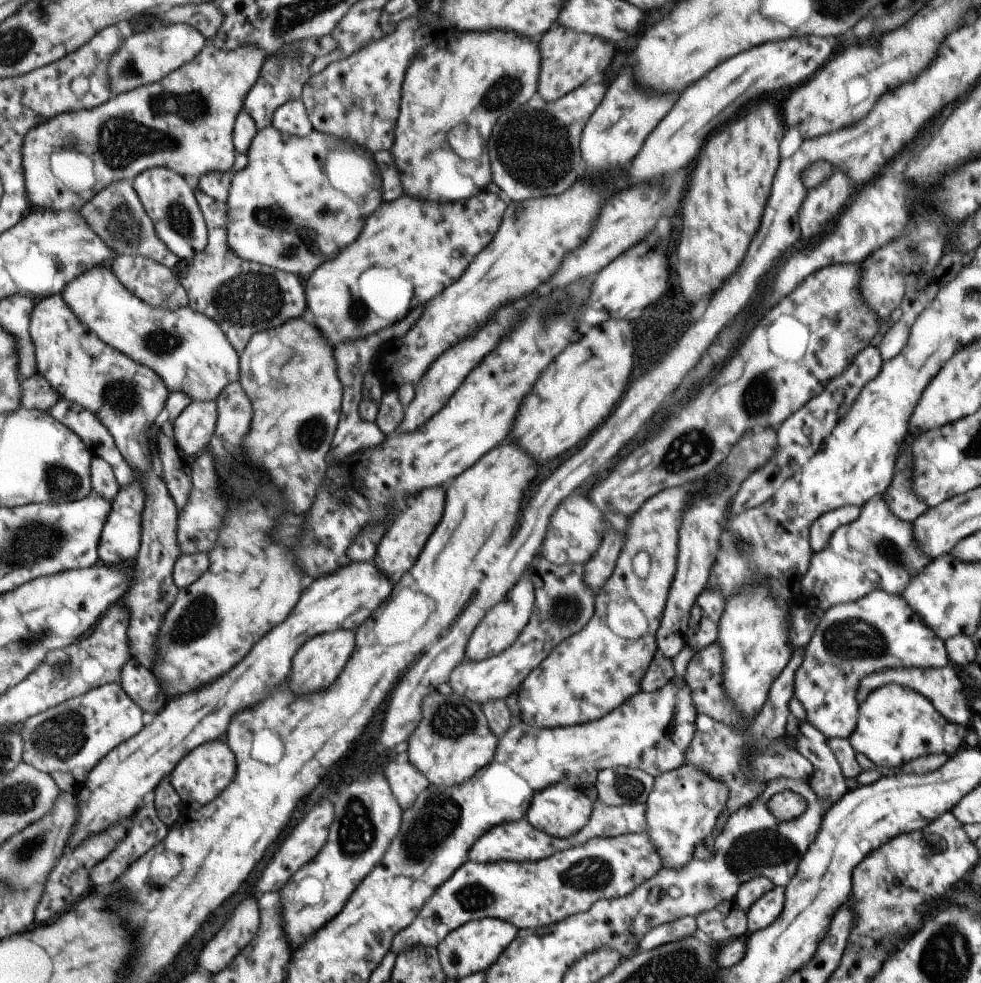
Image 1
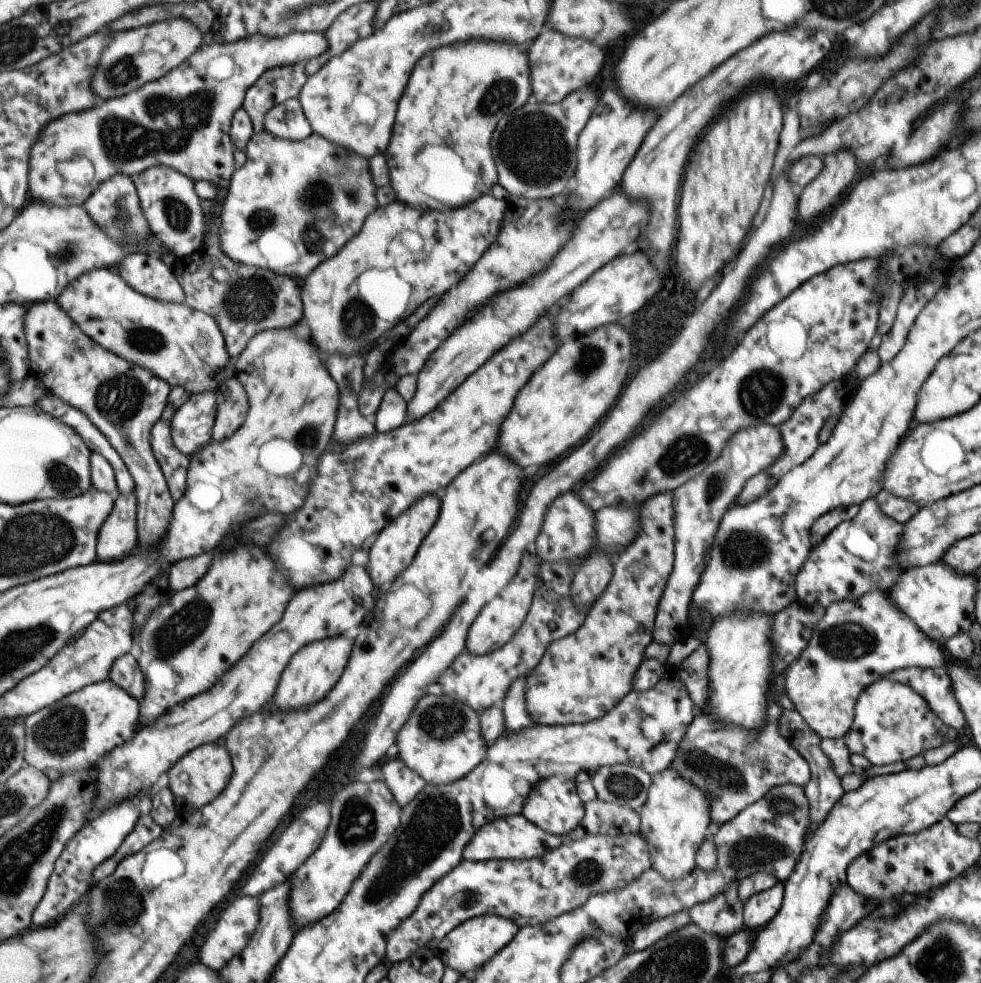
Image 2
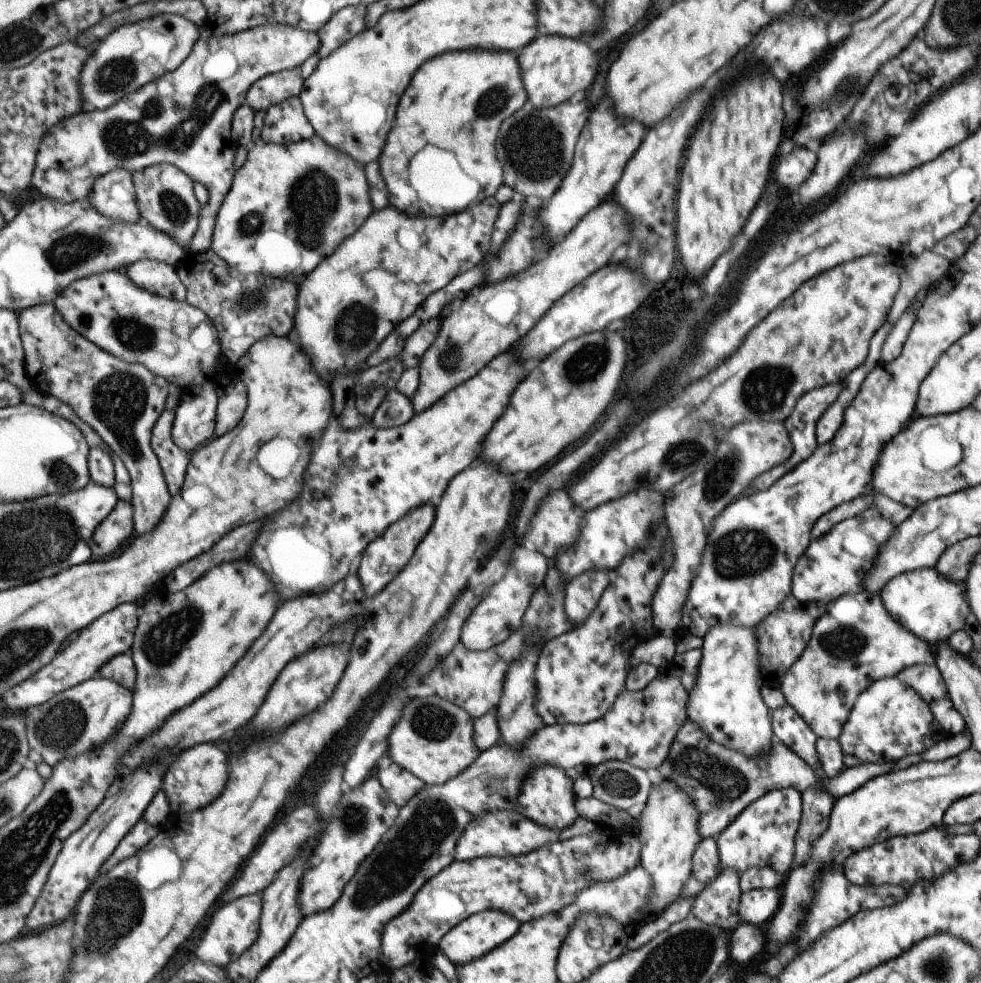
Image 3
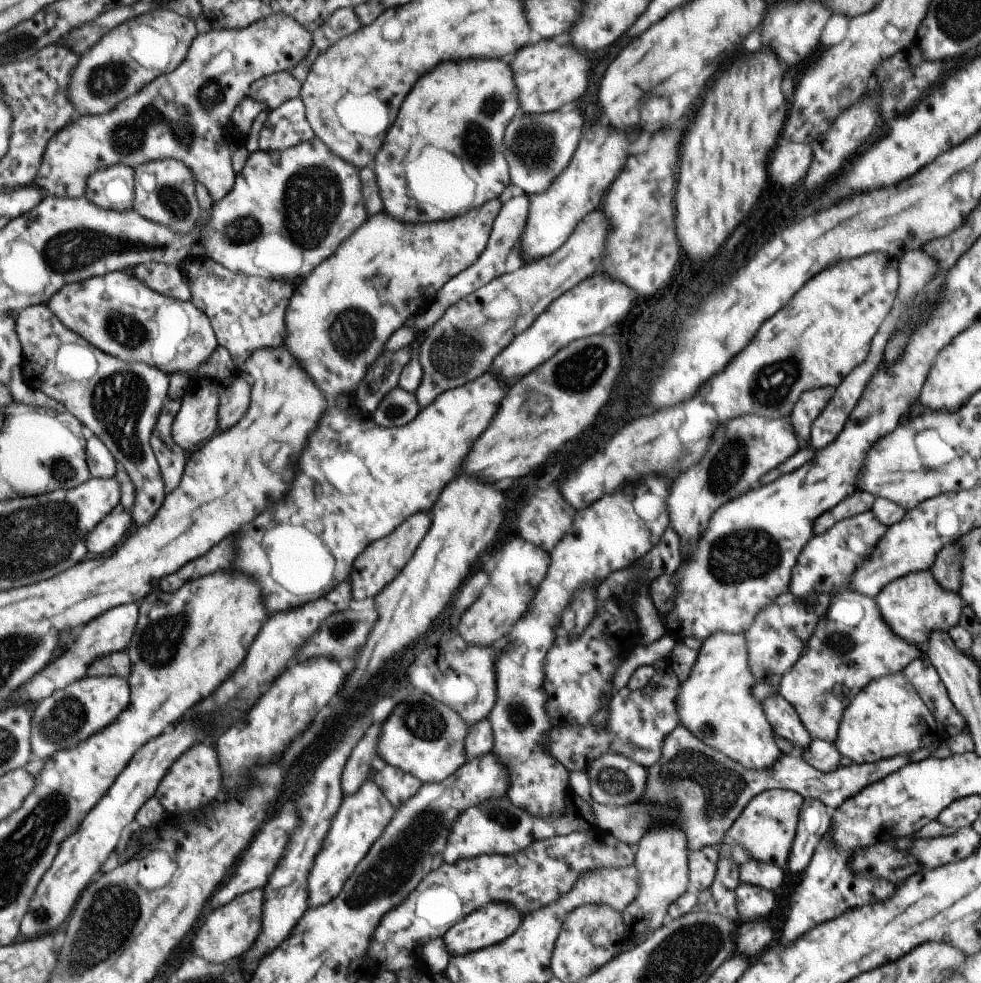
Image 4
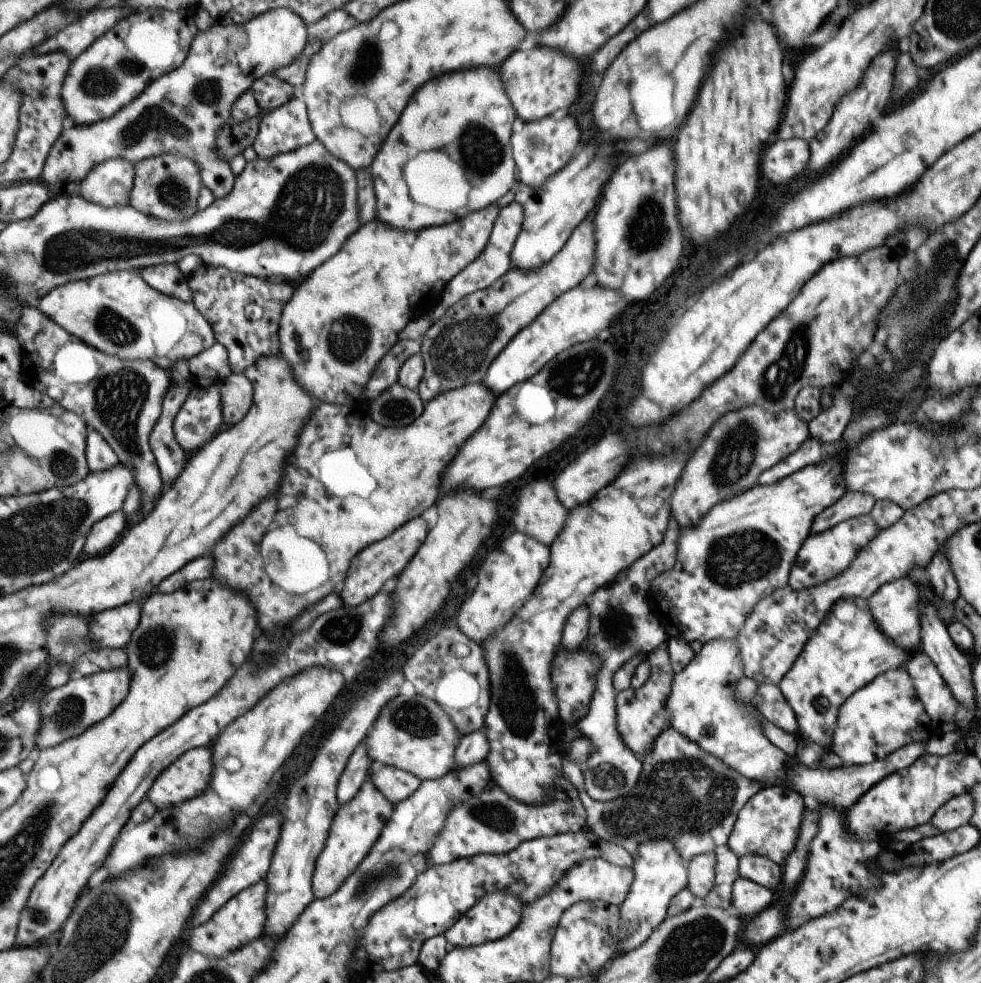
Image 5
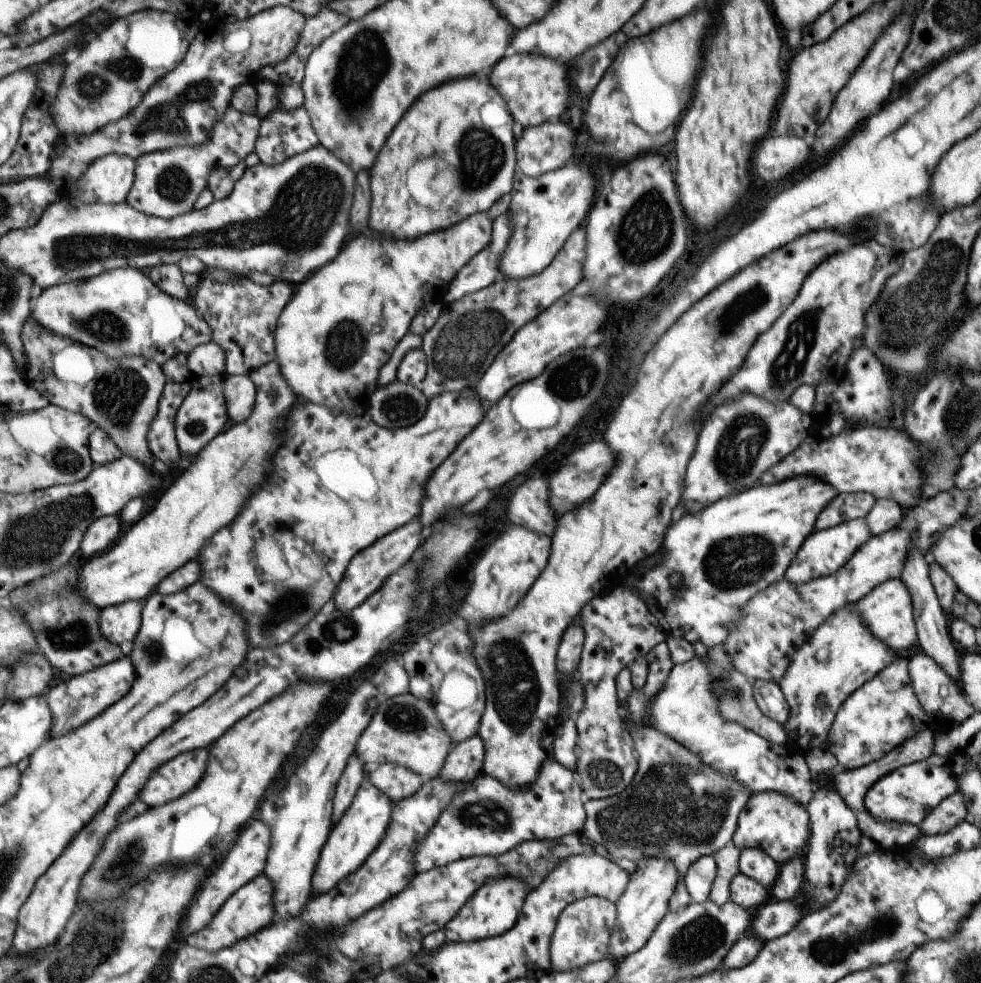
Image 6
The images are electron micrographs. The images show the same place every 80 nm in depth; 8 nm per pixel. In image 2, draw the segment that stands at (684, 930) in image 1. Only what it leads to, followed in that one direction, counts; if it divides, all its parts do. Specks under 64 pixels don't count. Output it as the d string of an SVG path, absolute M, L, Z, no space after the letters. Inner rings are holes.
M679 911L662 919L649 921L633 933L632 942L628 945L628 949L633 951L645 950L669 933L683 928L689 922L690 916L687 911Z

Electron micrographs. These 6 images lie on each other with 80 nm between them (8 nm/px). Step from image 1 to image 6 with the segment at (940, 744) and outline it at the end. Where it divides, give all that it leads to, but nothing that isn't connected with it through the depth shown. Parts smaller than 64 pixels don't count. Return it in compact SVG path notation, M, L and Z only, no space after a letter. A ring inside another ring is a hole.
M896 658L846 696L837 709L824 747L835 756L838 769L849 771L879 760L915 732L933 725L914 695L906 661Z

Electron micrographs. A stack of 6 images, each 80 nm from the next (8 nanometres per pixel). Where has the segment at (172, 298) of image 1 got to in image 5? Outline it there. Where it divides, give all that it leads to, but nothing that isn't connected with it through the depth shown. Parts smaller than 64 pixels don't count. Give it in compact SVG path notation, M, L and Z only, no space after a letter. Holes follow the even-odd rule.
M161 263L139 270L139 273L154 289L166 295L177 297L186 303L194 302L194 294L189 286L189 277L175 263Z

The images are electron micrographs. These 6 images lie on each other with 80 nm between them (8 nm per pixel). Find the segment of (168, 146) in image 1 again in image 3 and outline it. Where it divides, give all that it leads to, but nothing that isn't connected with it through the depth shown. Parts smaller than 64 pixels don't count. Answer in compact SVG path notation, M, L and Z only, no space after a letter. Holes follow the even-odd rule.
M263 25L249 29L245 32L240 32L237 35L225 35L225 36L211 36L206 40L199 39L194 46L193 52L174 70L168 72L165 76L147 83L139 90L124 96L123 99L118 100L115 104L112 104L106 109L86 109L83 112L70 116L64 121L58 122L55 126L49 129L49 132L45 133L43 137L44 142L40 144L40 150L37 153L36 170L32 178L32 186L37 189L45 197L50 199L61 201L64 203L79 202L88 198L89 193L93 190L93 185L97 182L98 178L108 175L110 172L117 169L125 169L129 172L143 171L147 167L158 165L161 163L171 163L177 165L183 172L186 172L196 183L203 183L208 186L210 192L210 200L202 207L202 213L200 216L200 228L198 234L194 239L191 246L191 252L207 252L212 248L212 238L216 227L217 217L224 200L227 198L229 191L231 190L233 181L236 176L235 164L233 164L233 158L235 158L235 150L239 144L234 140L232 135L232 122L236 114L236 110L248 102L249 89L261 77L284 71L285 69L294 69L300 67L311 56L315 55L320 50L322 45L321 37L318 31L305 31L302 28L297 28L289 25Z

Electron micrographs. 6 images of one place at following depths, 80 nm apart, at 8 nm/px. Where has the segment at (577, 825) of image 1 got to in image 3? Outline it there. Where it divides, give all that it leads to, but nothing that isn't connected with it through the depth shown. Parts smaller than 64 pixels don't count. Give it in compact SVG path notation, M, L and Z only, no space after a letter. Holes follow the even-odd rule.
M545 765L533 769L524 779L516 796L514 810L535 824L544 825L554 831L560 831L575 822L578 812L576 797L572 789L572 780L561 769Z

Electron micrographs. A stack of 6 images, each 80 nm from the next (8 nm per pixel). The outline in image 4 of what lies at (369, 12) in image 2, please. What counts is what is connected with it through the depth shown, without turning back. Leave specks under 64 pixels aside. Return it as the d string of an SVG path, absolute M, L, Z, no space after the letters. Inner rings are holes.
M347 7L332 14L319 28L312 32L313 48L292 73L304 83L308 79L312 66L325 51L328 51L336 42L351 33L357 32L362 26L363 21L354 8Z

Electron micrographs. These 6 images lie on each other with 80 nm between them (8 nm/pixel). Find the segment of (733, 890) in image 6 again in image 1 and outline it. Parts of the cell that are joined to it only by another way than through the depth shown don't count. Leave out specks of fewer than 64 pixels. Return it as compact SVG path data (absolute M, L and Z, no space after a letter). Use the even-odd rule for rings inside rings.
M774 886L758 898L745 913L747 933L768 927L780 915L784 903L784 887Z

